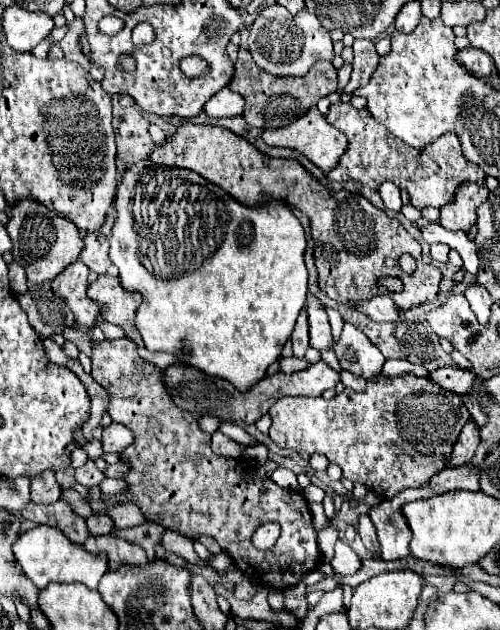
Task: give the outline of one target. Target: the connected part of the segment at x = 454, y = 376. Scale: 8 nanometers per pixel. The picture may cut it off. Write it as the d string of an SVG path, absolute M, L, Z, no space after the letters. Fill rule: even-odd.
M448 366L448 368L438 368L430 374L430 380L434 380L438 386L456 392L456 394L466 394L472 390L476 382L476 374L472 370L462 370L458 366Z

